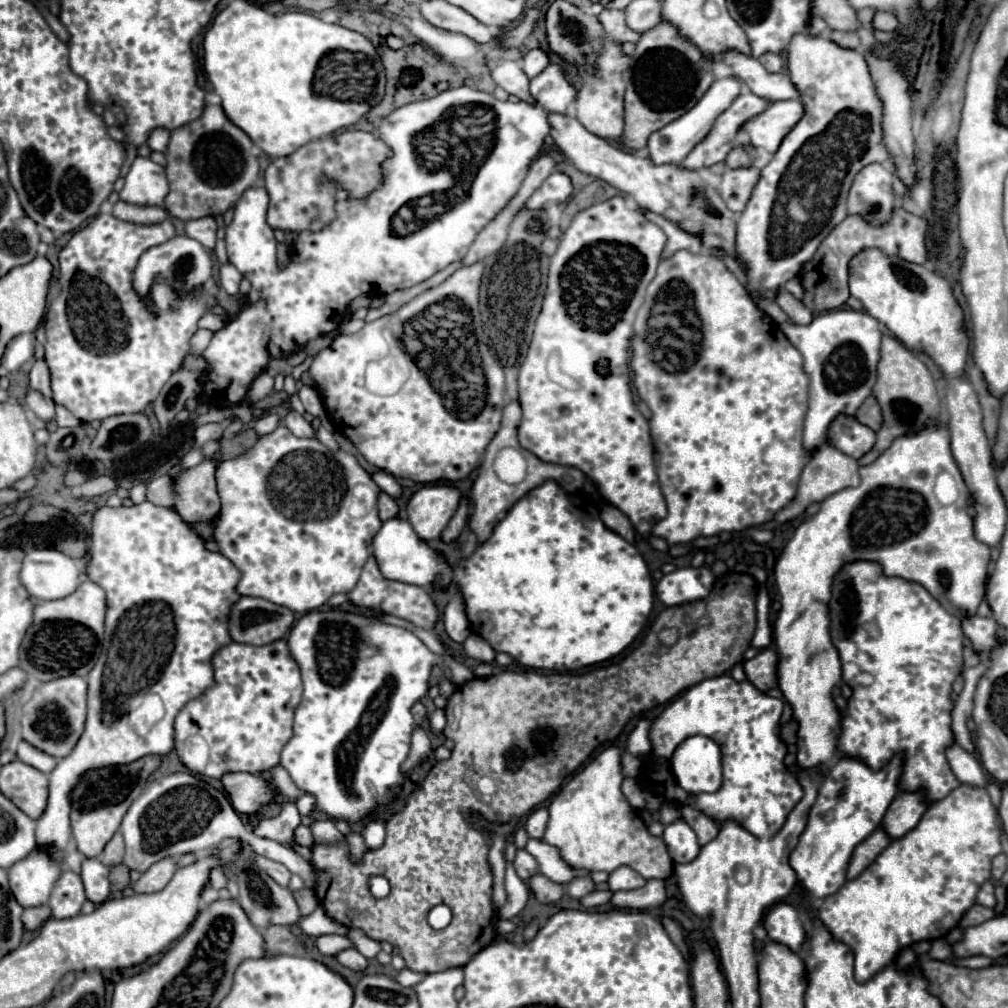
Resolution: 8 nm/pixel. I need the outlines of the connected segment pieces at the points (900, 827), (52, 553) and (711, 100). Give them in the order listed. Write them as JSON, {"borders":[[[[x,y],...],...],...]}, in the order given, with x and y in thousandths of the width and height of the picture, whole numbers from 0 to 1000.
{"borders":[[[[894,785],[882,799],[874,814],[874,822],[878,822],[878,826],[882,826],[882,830],[888,834],[896,830],[898,826],[902,826],[912,816],[918,803],[920,799],[914,787]]],[[[33,545],[23,555],[19,574],[31,592],[51,596],[63,594],[78,582],[78,564],[57,545]]],[[[719,76],[719,78],[713,78],[709,80],[701,92],[695,96],[695,100],[691,100],[691,104],[688,108],[684,108],[684,112],[680,112],[680,116],[674,116],[672,120],[660,124],[658,128],[654,128],[652,132],[648,132],[642,140],[642,150],[644,150],[644,158],[650,162],[650,164],[662,164],[662,162],[676,162],[682,152],[691,144],[695,142],[701,132],[705,130],[707,122],[711,120],[711,116],[729,100],[729,96],[735,92],[737,88],[737,82],[729,76]]]]}

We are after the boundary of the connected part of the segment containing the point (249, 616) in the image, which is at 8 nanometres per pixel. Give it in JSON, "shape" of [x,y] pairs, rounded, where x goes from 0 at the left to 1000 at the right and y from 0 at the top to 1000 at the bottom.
{"shape":[[[239,592],[227,612],[231,636],[265,640],[281,634],[293,618],[293,608],[259,592]]]}

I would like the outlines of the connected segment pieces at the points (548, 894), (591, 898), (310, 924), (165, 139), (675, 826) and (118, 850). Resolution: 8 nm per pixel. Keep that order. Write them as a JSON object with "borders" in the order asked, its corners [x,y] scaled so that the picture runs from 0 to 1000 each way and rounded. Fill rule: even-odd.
{"borders":[[[[529,868],[529,870],[525,870],[523,878],[525,878],[525,882],[531,886],[531,890],[537,896],[551,896],[559,888],[559,878],[551,876],[551,874],[545,874],[541,868]]],[[[588,884],[588,886],[584,886],[584,888],[580,888],[578,892],[576,892],[576,896],[580,898],[580,900],[594,900],[594,898],[602,898],[604,896],[604,890],[608,890],[608,884]]],[[[318,898],[303,910],[303,914],[299,914],[299,924],[303,928],[309,928],[309,930],[316,930],[316,928],[344,928],[346,926],[346,920],[344,918],[334,918],[334,914],[330,914],[322,902],[318,902]]],[[[154,128],[150,134],[148,134],[148,146],[152,150],[164,150],[166,144],[168,144],[168,130],[166,128]]],[[[678,813],[666,816],[660,820],[658,834],[662,838],[662,844],[670,856],[684,856],[688,850],[691,850],[695,838],[691,834],[691,828],[684,818],[680,818]]],[[[114,826],[112,832],[104,838],[102,846],[98,848],[100,856],[106,858],[106,860],[112,860],[112,858],[118,858],[122,854],[122,830],[120,826]]]]}

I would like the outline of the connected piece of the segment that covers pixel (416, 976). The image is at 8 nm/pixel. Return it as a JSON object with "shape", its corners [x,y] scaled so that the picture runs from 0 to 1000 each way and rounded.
{"shape":[[[400,961],[400,963],[396,963],[396,965],[392,967],[392,973],[394,973],[396,977],[402,977],[402,979],[410,979],[410,977],[414,977],[418,971],[420,971],[420,967],[418,967],[418,965],[412,965],[412,963],[408,963],[408,961]]]}

